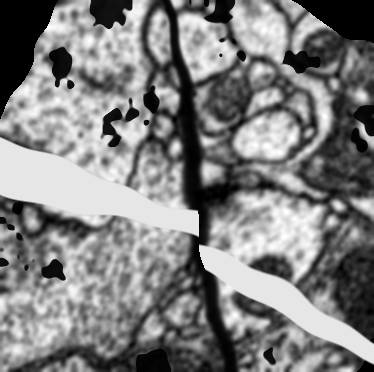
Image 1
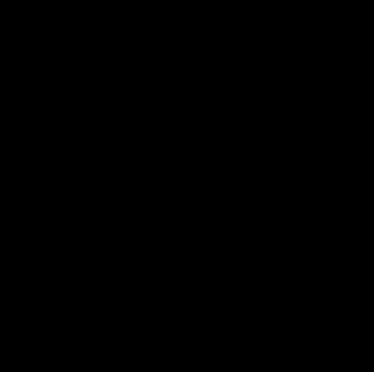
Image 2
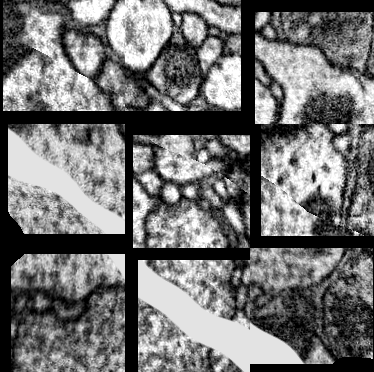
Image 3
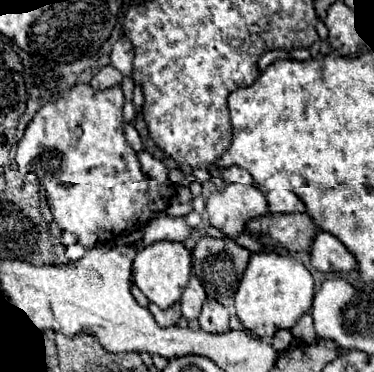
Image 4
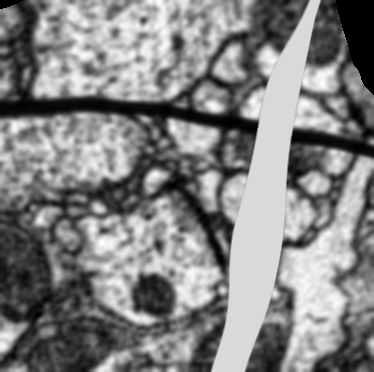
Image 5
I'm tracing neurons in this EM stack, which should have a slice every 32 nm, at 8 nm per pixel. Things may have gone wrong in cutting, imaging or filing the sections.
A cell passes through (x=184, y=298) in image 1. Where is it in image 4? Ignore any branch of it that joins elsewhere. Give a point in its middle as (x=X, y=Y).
(x=108, y=77)

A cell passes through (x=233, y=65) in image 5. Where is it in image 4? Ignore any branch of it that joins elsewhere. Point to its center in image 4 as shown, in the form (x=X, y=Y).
(x=328, y=253)

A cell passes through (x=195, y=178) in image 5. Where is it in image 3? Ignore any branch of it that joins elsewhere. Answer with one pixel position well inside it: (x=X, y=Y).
(x=324, y=103)

